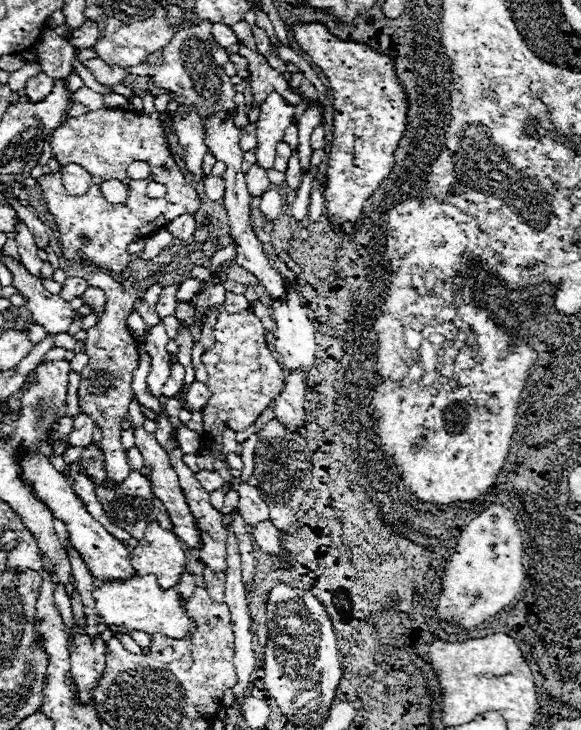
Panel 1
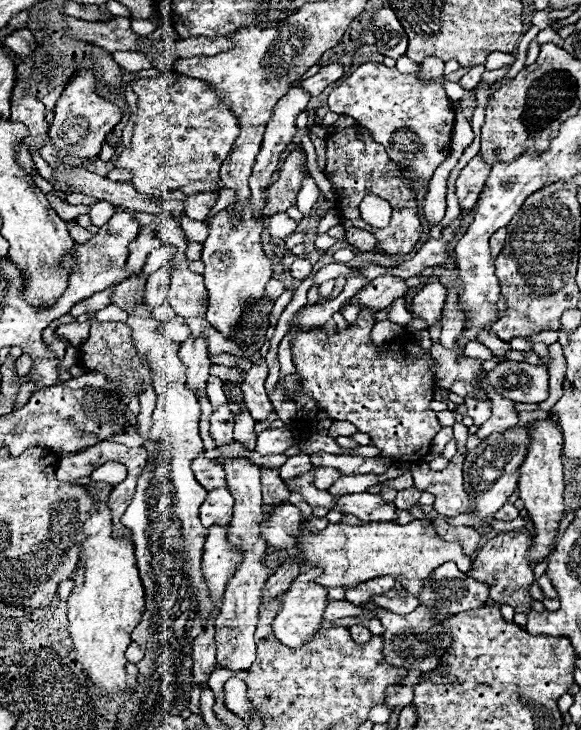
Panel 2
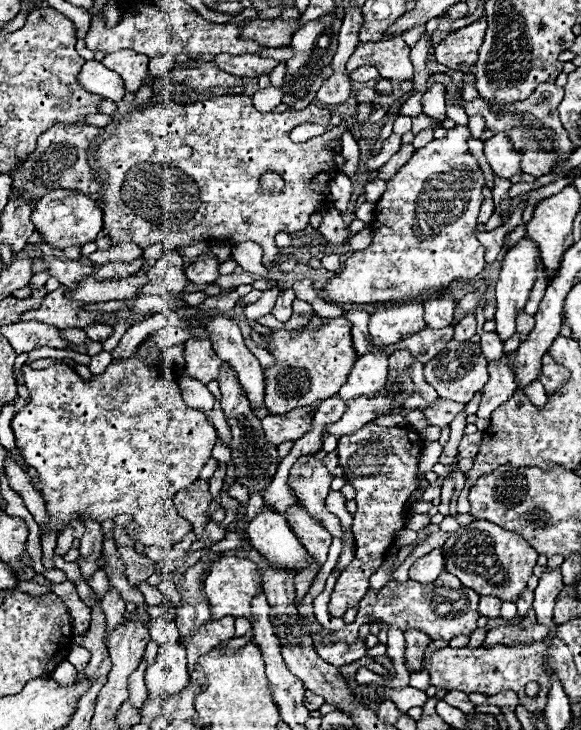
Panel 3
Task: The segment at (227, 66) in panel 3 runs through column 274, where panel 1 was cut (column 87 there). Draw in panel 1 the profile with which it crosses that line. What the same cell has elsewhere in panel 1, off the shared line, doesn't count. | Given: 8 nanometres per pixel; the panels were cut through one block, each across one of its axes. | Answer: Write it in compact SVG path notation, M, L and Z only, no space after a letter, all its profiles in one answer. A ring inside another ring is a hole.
M90 58L84 62L84 66L90 68L90 72L96 76L96 80L100 84L108 84L108 86L114 86L114 84L120 84L128 78L128 72L118 68L118 66L110 66L106 64L104 60L100 58Z

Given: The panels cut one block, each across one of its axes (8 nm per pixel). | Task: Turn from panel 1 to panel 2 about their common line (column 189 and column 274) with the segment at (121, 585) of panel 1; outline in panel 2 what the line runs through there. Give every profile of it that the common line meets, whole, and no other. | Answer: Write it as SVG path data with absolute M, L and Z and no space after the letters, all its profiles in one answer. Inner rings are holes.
M310 568L308 572L302 572L294 578L294 582L290 584L290 588L284 592L282 602L280 602L280 610L272 620L272 628L276 638L286 644L286 646L294 646L298 648L300 644L306 644L308 640L312 640L314 632L322 628L324 622L324 608L328 604L326 598L326 588L318 586L314 582L314 578L320 574L318 568Z

